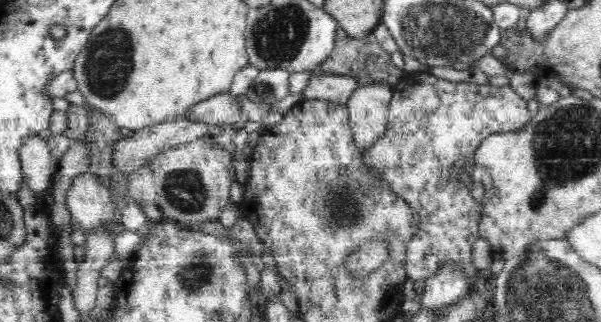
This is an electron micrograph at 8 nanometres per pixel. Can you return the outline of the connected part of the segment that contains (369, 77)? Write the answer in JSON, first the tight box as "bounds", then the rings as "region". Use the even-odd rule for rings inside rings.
{"bounds":[317,28,407,86],"region":[[[339,28],[336,33],[336,41],[332,55],[318,66],[317,71],[330,75],[347,75],[357,79],[359,85],[362,86],[378,82],[388,82],[388,84],[394,86],[404,73],[407,73],[405,70],[394,66],[390,53],[380,47],[373,32],[361,38],[353,38],[342,28]]]}

